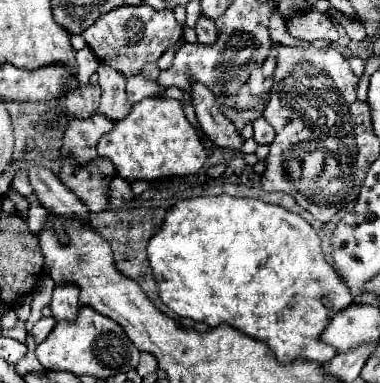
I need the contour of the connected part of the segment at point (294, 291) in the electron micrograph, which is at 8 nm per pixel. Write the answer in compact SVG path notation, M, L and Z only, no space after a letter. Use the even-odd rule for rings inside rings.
M229 195L183 199L167 211L163 227L147 245L147 255L159 283L161 301L179 317L191 317L209 327L231 325L267 343L279 363L301 359L327 363L337 355L335 347L321 341L321 333L329 325L333 313L349 307L353 299L345 281L325 261L317 231L303 217L257 199Z

